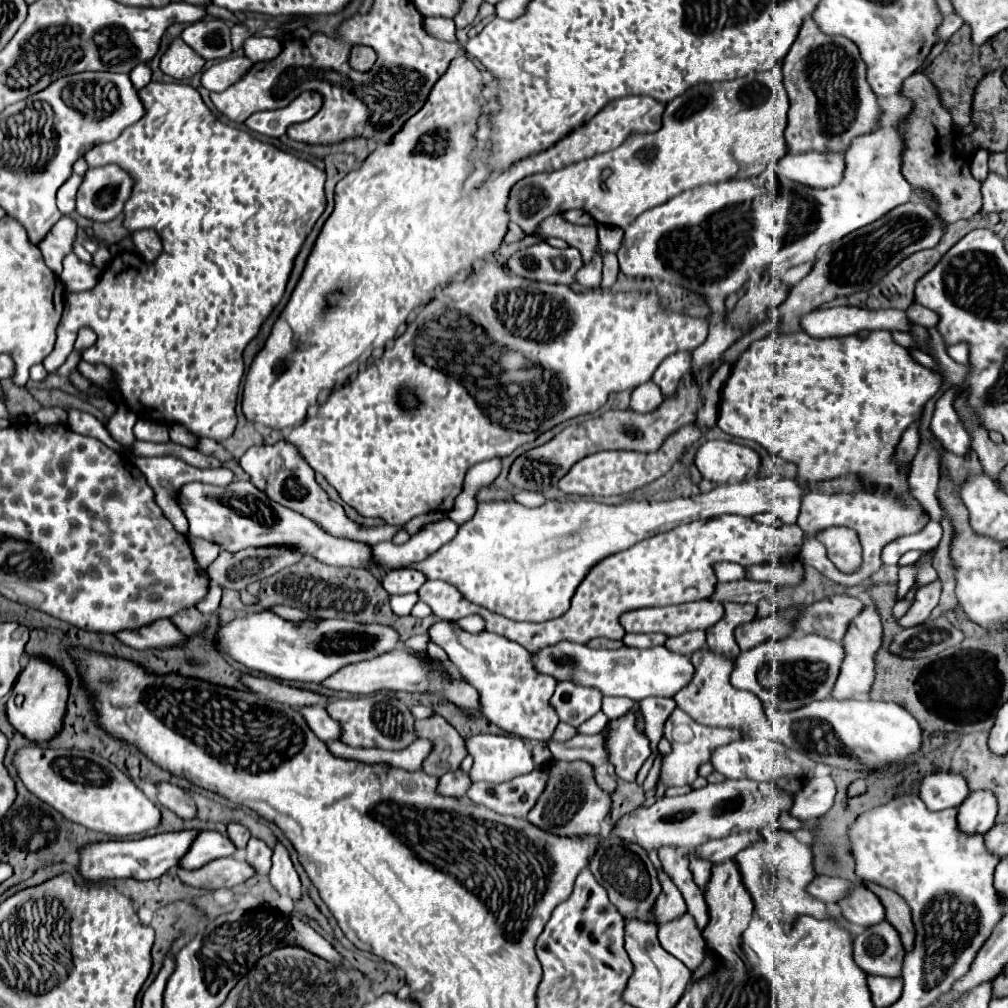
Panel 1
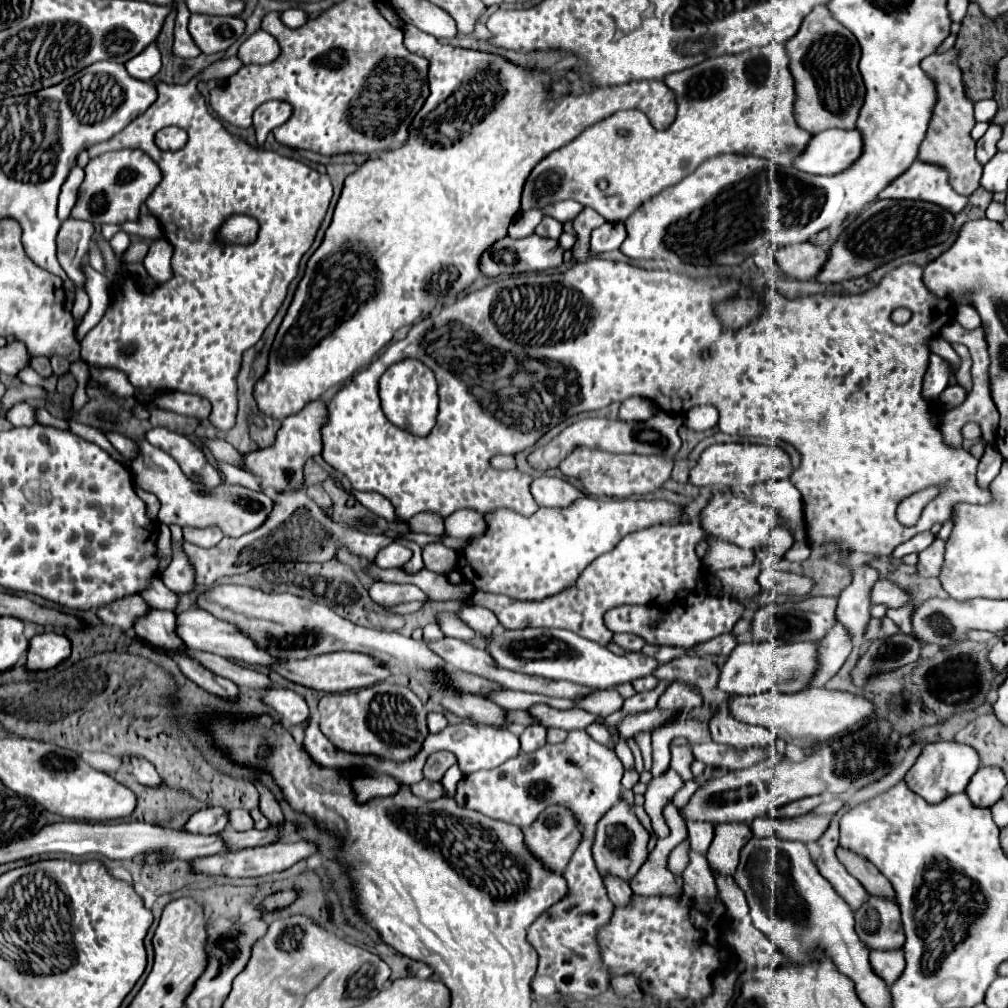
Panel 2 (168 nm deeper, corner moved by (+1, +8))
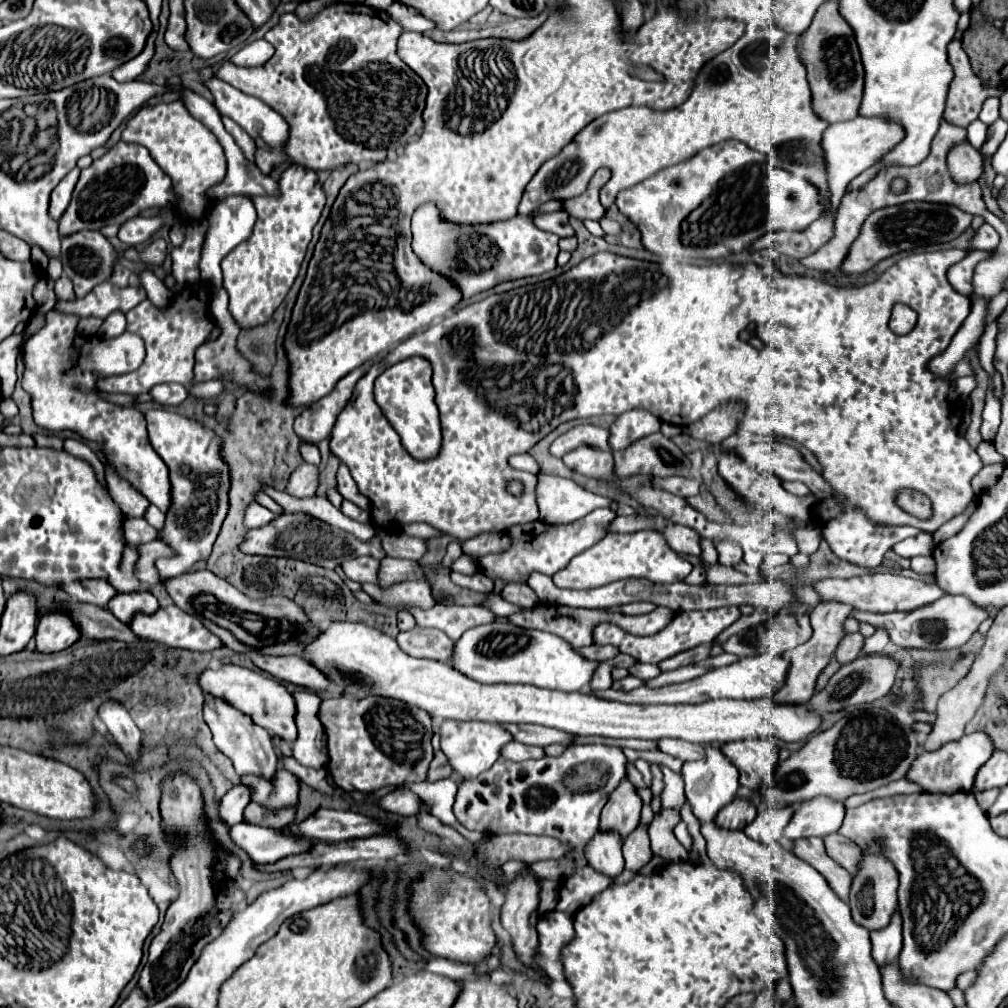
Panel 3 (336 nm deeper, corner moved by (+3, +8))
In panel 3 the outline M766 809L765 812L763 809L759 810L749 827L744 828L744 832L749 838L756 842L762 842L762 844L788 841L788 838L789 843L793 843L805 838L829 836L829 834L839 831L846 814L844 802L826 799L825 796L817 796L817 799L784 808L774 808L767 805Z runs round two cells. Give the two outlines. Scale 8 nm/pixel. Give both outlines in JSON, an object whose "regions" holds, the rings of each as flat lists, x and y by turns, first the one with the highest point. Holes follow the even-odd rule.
{"regions":[[[817,796,796,805,790,822,783,831,784,840,789,843,812,838,825,837,838,832,846,814,844,802,826,799,825,796]],[[791,805,784,808,774,808,766,806,765,812,759,810,756,818,749,827,744,828,745,834,762,844,771,844,775,841,783,842,783,831,790,822,793,813,796,812,796,807]]]}

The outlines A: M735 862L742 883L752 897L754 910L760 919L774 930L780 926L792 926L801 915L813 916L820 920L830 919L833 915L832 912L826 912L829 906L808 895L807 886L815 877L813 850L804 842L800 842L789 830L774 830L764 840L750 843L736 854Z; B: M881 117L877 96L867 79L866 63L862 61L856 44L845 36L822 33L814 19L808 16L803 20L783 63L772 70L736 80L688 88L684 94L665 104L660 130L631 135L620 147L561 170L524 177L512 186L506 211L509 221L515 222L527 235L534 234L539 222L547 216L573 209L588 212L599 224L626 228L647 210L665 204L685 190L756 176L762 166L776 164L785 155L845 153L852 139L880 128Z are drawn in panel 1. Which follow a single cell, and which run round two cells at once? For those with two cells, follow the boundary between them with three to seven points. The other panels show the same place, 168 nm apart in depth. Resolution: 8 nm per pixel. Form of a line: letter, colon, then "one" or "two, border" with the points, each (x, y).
A: one
B: two, border (781, 63), (782, 82), (788, 98), (784, 129), (787, 154)

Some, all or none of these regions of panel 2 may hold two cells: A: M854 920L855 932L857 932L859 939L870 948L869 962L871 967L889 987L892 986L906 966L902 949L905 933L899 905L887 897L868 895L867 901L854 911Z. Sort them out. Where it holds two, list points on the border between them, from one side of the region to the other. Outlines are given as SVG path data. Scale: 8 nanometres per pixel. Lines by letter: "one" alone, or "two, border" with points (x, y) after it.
A: two, border (901, 948), (899, 947), (896, 950), (870, 951)

